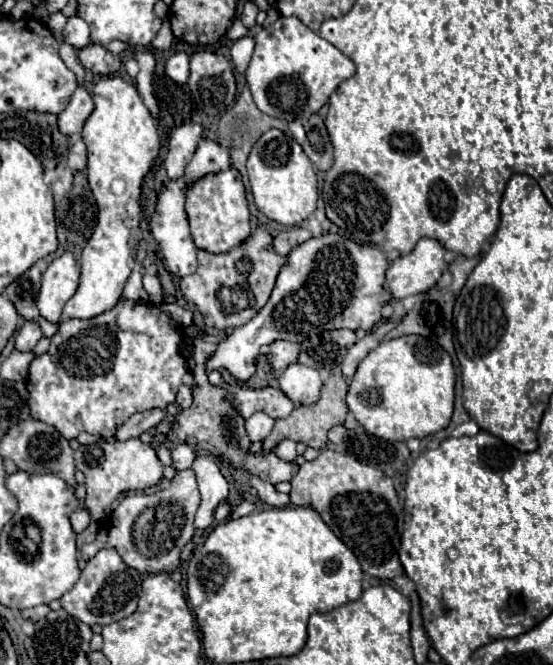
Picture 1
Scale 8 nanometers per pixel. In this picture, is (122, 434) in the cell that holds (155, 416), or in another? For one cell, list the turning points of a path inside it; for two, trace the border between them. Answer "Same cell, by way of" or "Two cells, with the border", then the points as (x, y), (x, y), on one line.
Same cell, by way of (132, 430)

